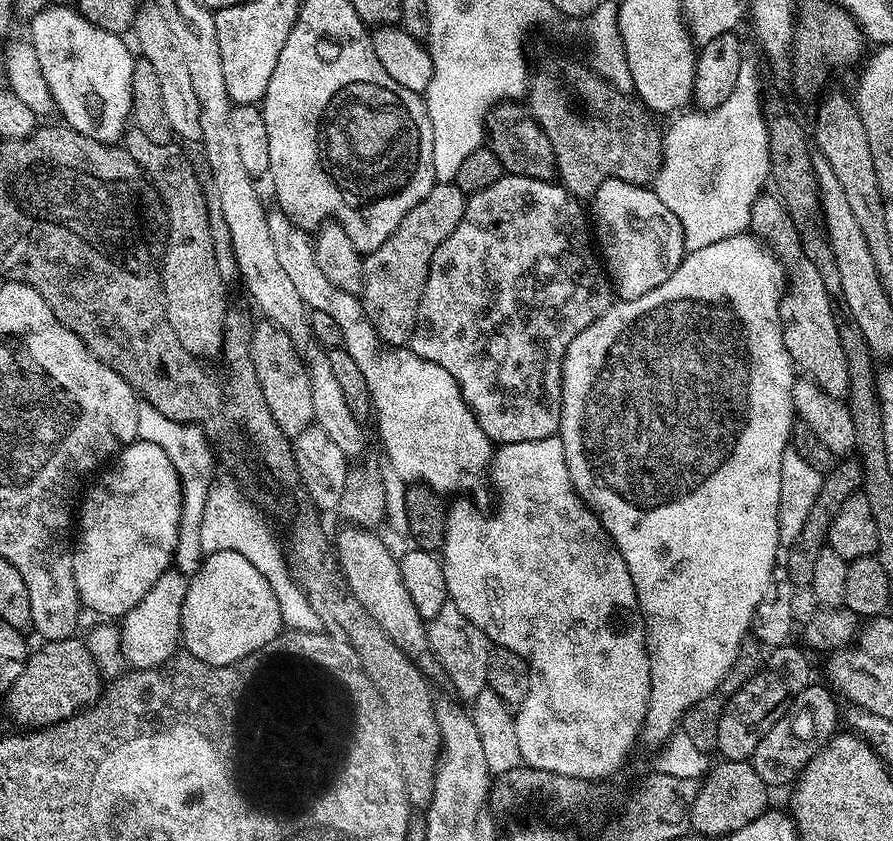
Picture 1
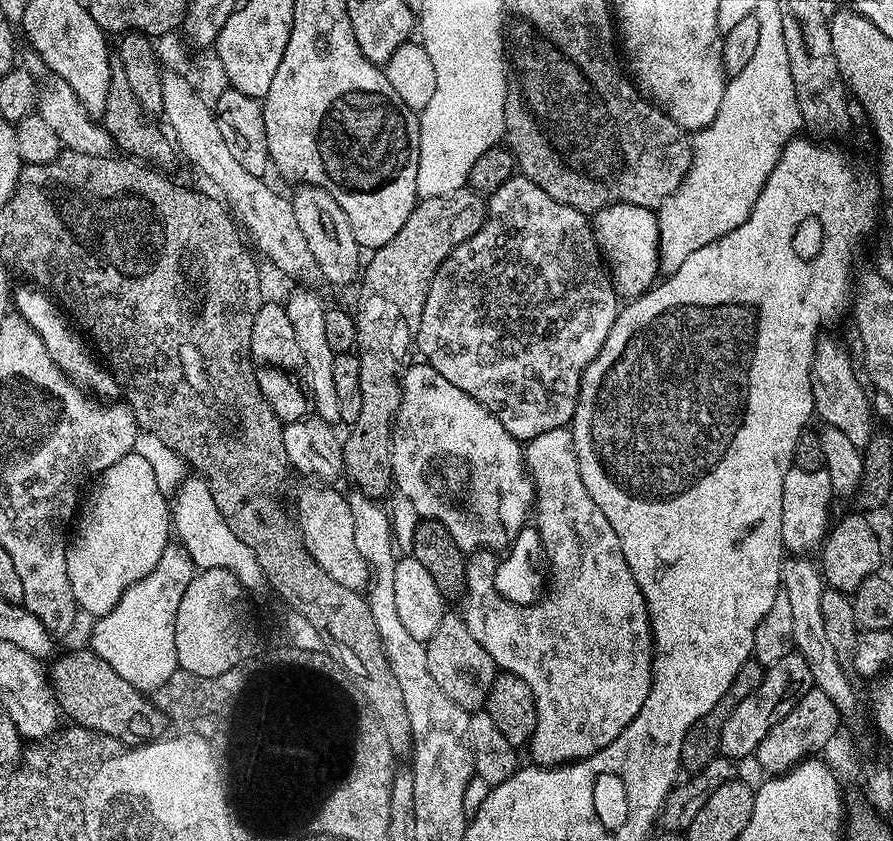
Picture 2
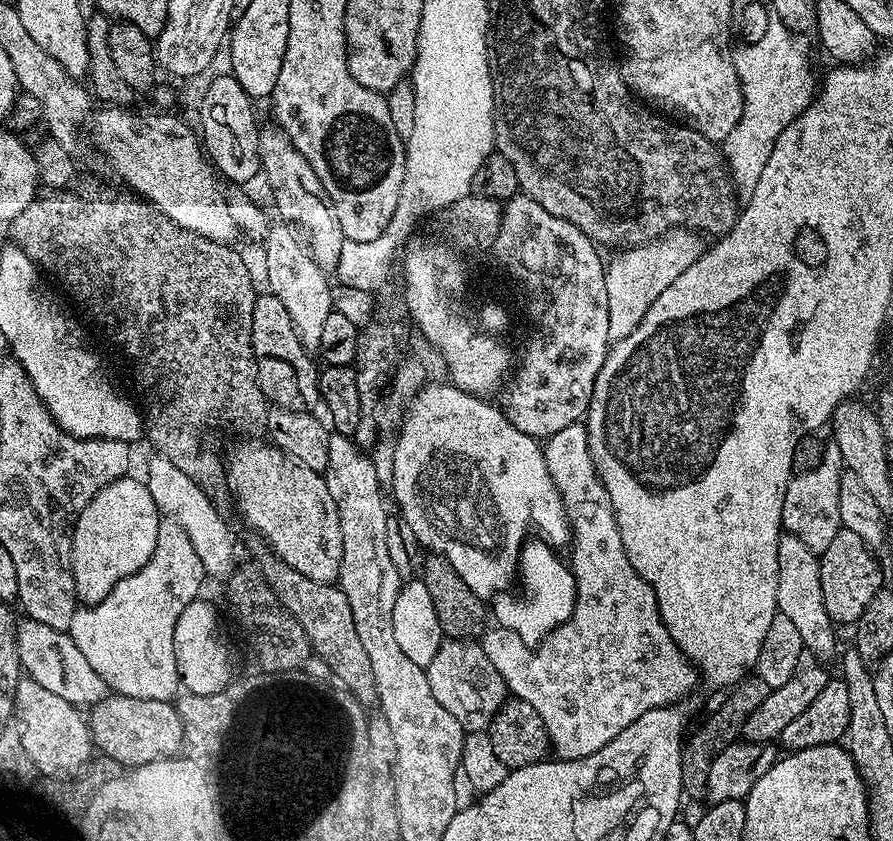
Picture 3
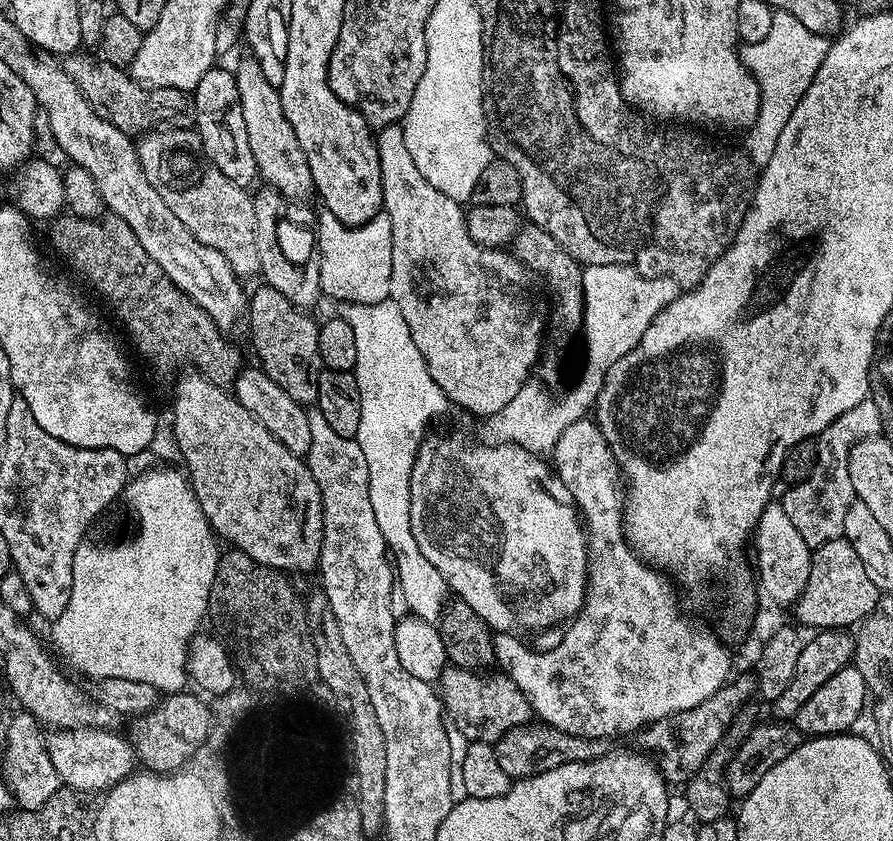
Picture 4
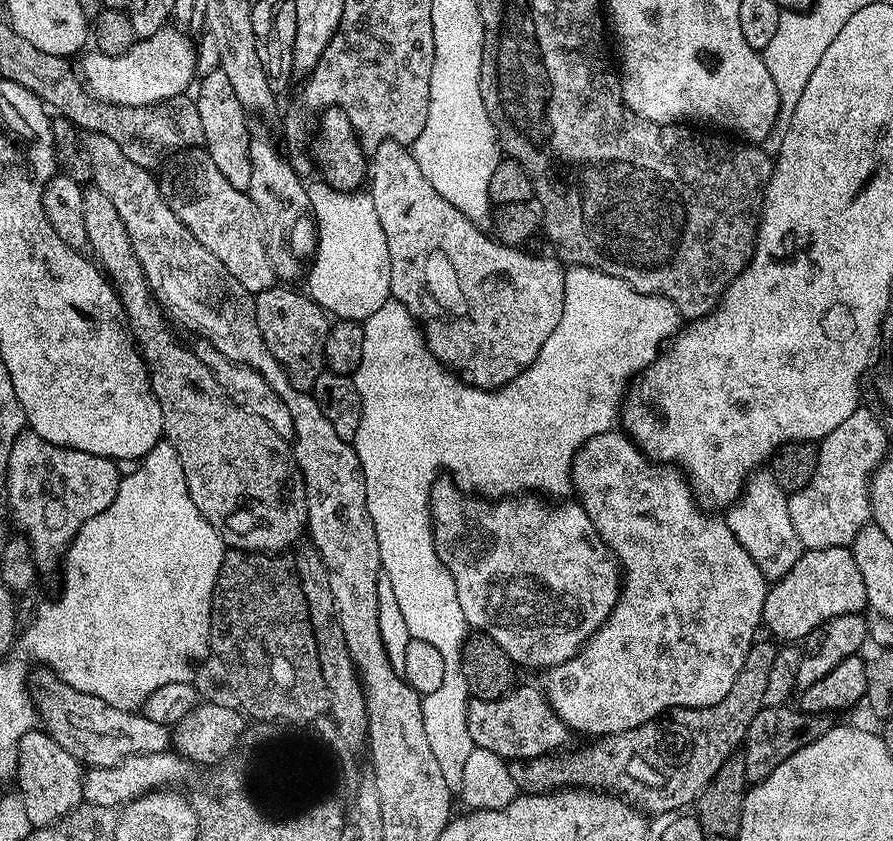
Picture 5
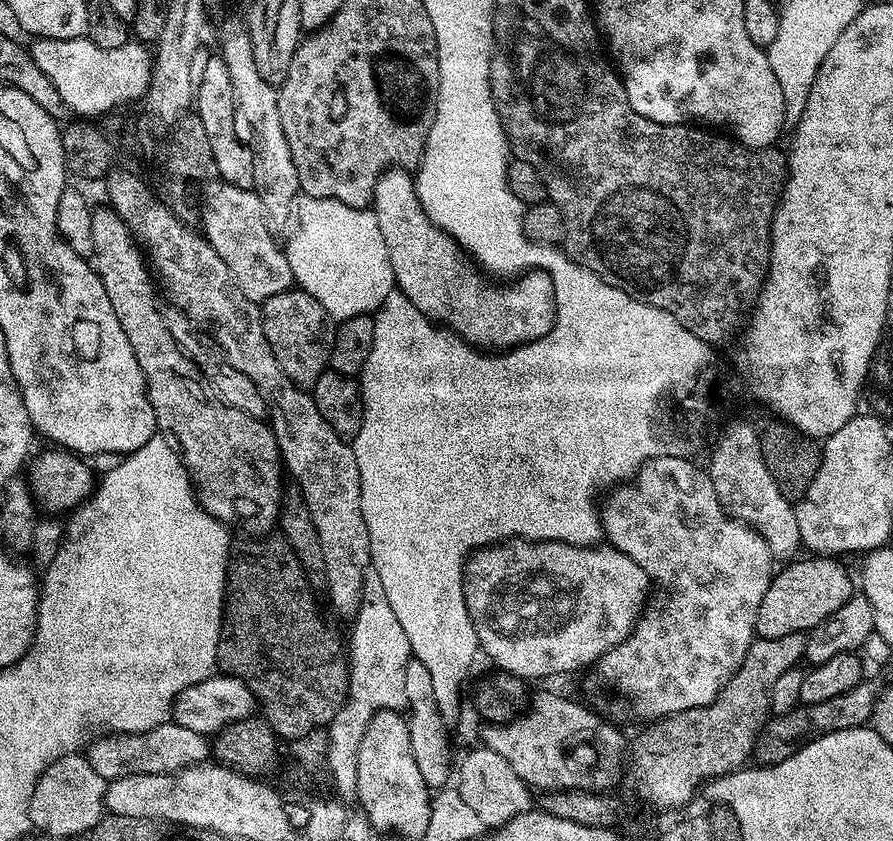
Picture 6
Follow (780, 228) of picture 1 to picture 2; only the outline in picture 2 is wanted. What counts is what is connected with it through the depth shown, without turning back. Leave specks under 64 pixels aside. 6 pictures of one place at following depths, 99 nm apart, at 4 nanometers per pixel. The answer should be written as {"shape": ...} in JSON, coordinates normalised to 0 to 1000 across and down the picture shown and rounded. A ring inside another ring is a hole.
{"shape":[[[919,403],[914,410],[909,427],[909,463],[914,479],[913,493],[923,498],[922,503],[931,509],[943,511],[952,526],[960,530],[971,529],[979,517],[976,509],[976,480],[959,448],[955,424],[944,408]]]}

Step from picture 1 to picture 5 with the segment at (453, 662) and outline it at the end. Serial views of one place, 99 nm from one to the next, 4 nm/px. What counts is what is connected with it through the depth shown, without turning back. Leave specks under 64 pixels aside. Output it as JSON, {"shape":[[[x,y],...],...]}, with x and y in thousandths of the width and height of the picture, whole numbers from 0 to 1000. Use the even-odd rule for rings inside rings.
{"shape":[[[583,812],[557,832],[530,831],[524,838],[524,862],[530,886],[563,899],[570,906],[590,906],[601,904],[604,899],[622,895],[633,888],[630,885],[635,882],[636,875],[638,876],[638,867],[616,839],[608,822],[601,815],[599,818],[596,813],[586,813]]]}

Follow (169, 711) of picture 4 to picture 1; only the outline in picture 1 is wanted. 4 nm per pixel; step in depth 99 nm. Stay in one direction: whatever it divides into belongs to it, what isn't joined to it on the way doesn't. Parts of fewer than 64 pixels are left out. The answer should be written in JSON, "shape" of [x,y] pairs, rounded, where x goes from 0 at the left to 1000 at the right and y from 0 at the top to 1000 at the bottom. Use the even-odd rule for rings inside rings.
{"shape":[[[80,756],[73,761],[49,761],[46,771],[35,776],[27,786],[25,801],[15,811],[7,824],[9,831],[9,847],[24,861],[27,868],[44,868],[55,866],[57,861],[69,859],[74,854],[84,851],[86,847],[108,836],[114,826],[114,795],[103,780],[97,765],[93,760]]]}

